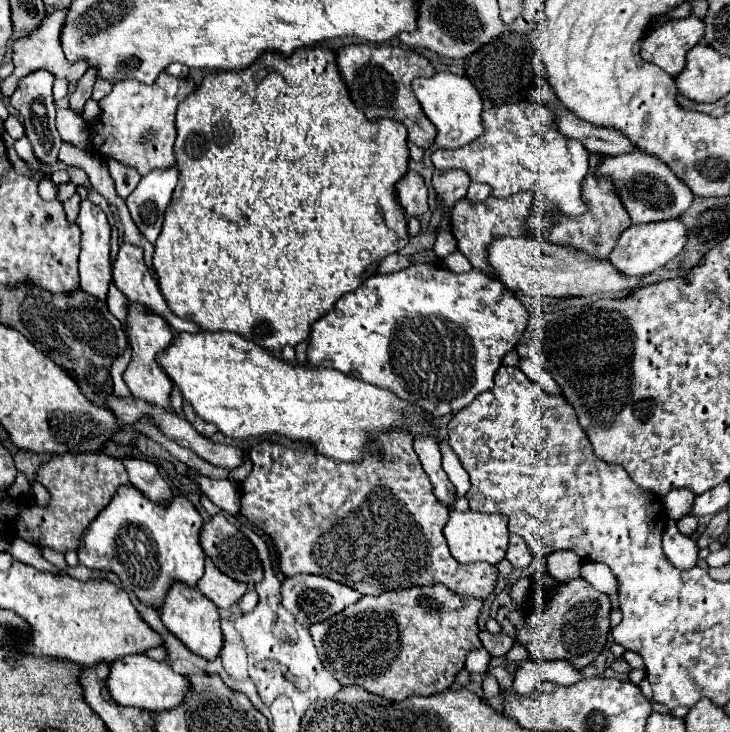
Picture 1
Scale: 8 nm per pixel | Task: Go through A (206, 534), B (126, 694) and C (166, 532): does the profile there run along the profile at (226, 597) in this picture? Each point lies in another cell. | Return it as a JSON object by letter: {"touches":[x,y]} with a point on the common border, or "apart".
{"A":{"touches":[225,573]},"B":"apart","C":{"touches":[203,572]}}

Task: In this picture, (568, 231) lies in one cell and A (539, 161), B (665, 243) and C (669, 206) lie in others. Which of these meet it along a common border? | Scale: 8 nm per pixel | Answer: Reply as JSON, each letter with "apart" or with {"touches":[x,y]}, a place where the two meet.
{"A":{"touches":[582,199]},"B":{"touches":[618,240]},"C":{"touches":[613,189]}}

